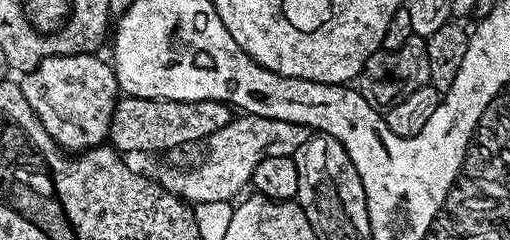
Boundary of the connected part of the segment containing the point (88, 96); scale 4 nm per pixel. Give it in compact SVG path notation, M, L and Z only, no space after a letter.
M91 52L52 56L19 80L23 98L27 98L43 130L47 130L58 148L69 154L80 154L104 145L109 139L109 123L119 99L119 89L112 63L99 57Z

